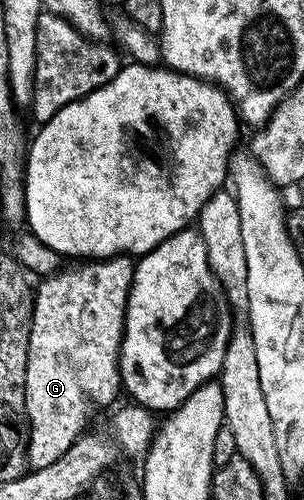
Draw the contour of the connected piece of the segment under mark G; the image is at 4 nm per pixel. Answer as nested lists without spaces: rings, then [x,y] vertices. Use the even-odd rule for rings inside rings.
[[[114,255],[111,259],[97,261],[78,261],[75,267],[63,266],[53,274],[45,276],[42,283],[37,284],[34,296],[34,312],[30,318],[30,336],[28,337],[28,365],[26,366],[26,421],[28,424],[28,438],[26,440],[26,458],[31,468],[52,465],[56,457],[64,457],[68,449],[77,439],[82,438],[87,430],[86,422],[90,419],[90,406],[94,399],[98,403],[110,403],[117,397],[122,387],[122,377],[118,370],[118,353],[122,350],[122,331],[126,328],[126,299],[130,296],[130,284],[134,281],[135,260],[131,256]]]

